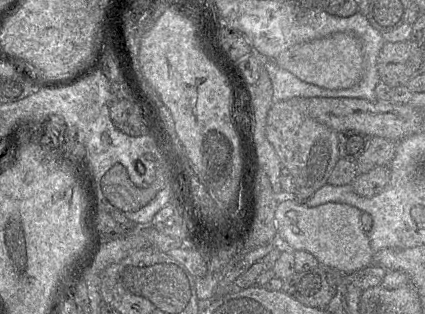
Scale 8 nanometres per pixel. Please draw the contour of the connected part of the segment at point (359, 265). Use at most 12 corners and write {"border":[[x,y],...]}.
{"border":[[281,198],[277,237],[350,274],[374,254],[348,204]]}

